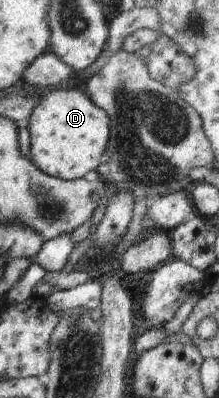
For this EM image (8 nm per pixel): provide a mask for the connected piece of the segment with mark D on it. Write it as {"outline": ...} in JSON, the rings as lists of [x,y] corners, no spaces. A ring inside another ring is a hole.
{"outline":[[[53,87],[41,92],[37,105],[29,116],[30,159],[47,175],[62,179],[83,178],[89,171],[99,170],[110,136],[110,119],[107,113],[97,107],[86,93],[79,89]]]}

